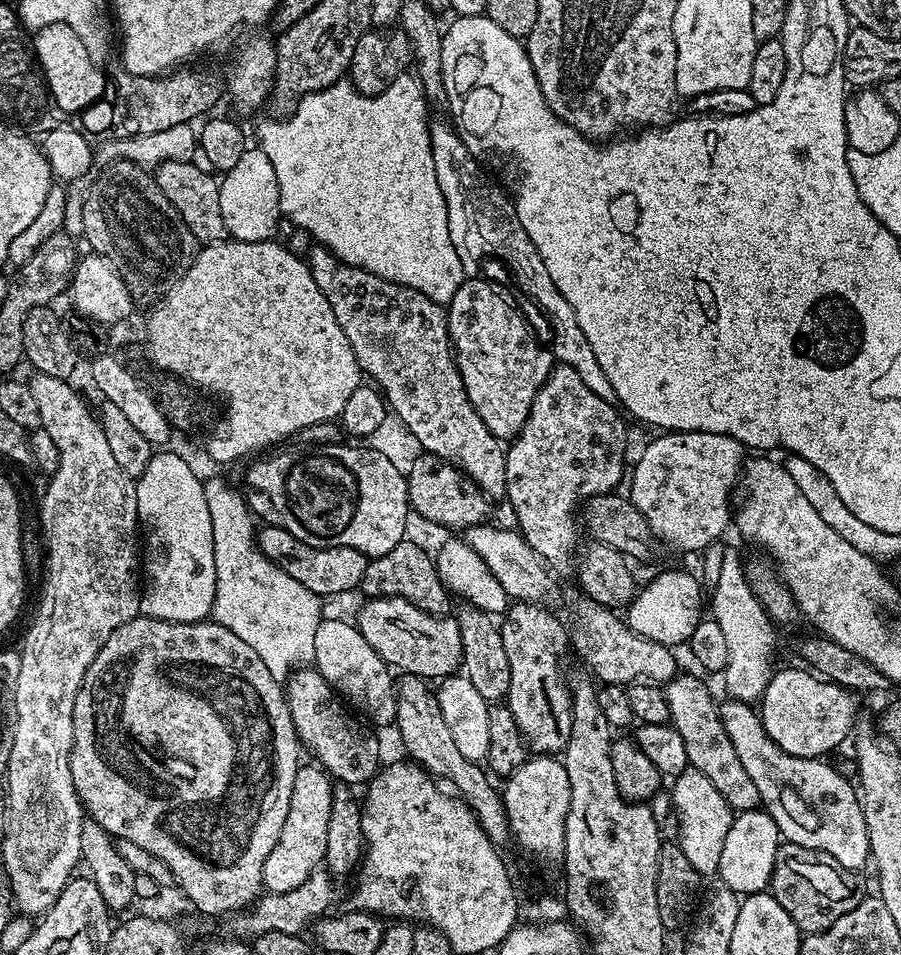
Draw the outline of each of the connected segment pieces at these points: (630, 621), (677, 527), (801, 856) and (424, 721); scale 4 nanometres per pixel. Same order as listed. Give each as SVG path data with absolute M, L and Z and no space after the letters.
M672 568L669 572L660 572L648 585L637 591L633 601L626 609L626 623L642 638L650 638L659 644L677 646L687 645L694 634L695 627L702 619L700 607L706 604L702 595L701 582L695 575L679 572Z
M670 432L657 435L653 444L644 448L636 460L636 469L631 469L632 492L630 499L646 522L652 526L652 535L657 541L665 540L684 552L700 554L704 548L719 541L734 520L732 491L738 488L742 469L746 463L746 449L734 438L709 432Z
M784 842L776 855L770 891L778 906L794 918L801 933L825 932L864 899L866 889L860 885L860 875L830 858L830 854Z
M407 674L401 675L396 684L396 719L394 722L404 740L407 755L419 764L429 776L439 778L441 781L449 780L453 784L451 787L455 789L460 799L471 808L472 813L478 818L482 830L486 830L492 843L504 846L504 843L509 843L510 829L508 815L504 809L503 795L498 791L497 785L495 788L488 781L489 773L479 763L462 758L462 753L453 741L453 735L442 716L435 693L431 689L426 689L425 684L427 683L421 677Z

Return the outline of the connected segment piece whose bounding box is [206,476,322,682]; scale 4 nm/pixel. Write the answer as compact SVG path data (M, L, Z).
M220 476L207 477L206 491L210 526L214 526L215 619L250 645L278 680L287 681L302 662L313 659L312 635L322 619L321 597L306 590L302 582L291 580L286 570L260 553L258 528L252 525L254 513L247 500L232 492Z

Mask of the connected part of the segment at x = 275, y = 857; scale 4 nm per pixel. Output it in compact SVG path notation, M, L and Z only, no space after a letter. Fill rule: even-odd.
M312 762L305 763L294 774L294 790L290 794L290 810L282 834L278 834L278 842L274 842L274 850L270 850L266 866L262 866L264 888L269 893L289 892L302 886L302 882L324 864L333 787L332 777Z

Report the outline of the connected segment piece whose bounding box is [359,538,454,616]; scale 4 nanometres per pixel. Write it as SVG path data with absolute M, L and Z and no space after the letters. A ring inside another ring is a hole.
M411 538L400 541L394 550L381 556L371 557L366 566L366 574L362 574L362 582L359 586L365 597L397 596L422 610L431 616L446 616L453 611L453 597L450 595L436 569L435 559L424 548L419 548Z

